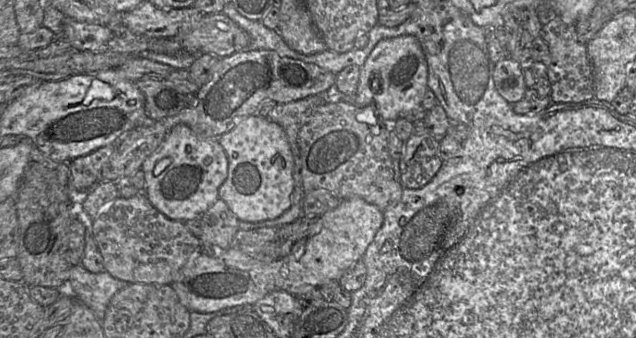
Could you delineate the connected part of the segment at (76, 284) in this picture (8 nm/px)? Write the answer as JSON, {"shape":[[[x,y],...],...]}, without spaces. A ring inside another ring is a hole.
{"shape":[[[82,265],[70,267],[68,281],[74,296],[92,310],[96,318],[102,322],[106,309],[113,295],[127,285],[107,271],[92,273]]]}

